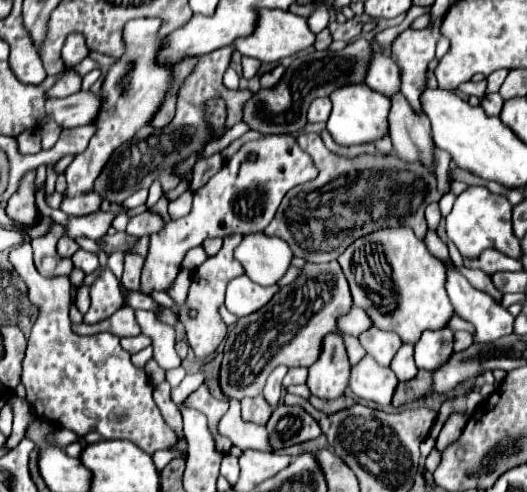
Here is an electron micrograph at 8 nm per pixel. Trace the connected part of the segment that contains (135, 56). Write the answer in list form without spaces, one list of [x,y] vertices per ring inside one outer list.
[[[133,19],[125,25],[125,55],[115,65],[111,65],[105,75],[103,89],[101,89],[105,103],[95,121],[99,129],[93,135],[85,153],[79,153],[75,161],[67,167],[65,197],[87,193],[93,187],[93,181],[101,173],[111,153],[117,147],[121,147],[125,141],[129,141],[141,127],[149,125],[149,119],[155,115],[157,107],[161,105],[165,97],[167,81],[171,77],[171,69],[157,67],[157,51],[161,47],[161,39],[157,39],[159,25],[161,25],[159,19]]]

